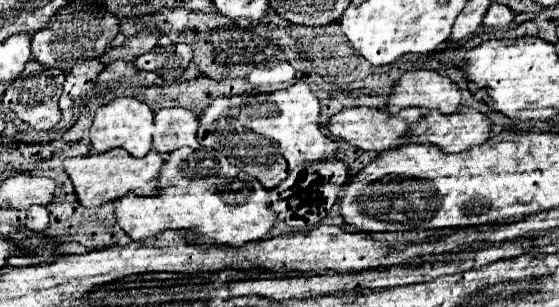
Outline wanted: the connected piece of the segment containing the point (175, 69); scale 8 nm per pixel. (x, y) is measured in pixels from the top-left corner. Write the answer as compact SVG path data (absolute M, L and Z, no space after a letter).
M173 43L169 47L155 47L149 53L135 59L135 67L141 71L155 71L165 83L175 83L181 79L193 57L193 49L185 43Z

